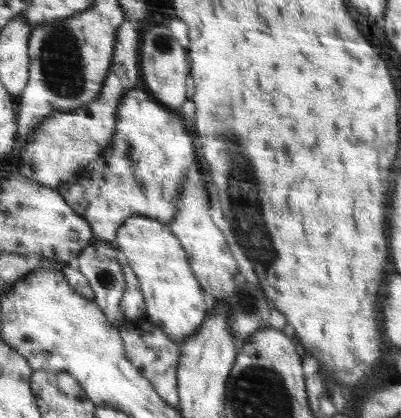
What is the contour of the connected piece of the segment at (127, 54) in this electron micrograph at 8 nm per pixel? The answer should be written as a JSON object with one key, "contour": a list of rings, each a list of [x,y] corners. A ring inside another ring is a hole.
{"contour":[[[130,21],[124,22],[118,27],[115,37],[115,54],[111,70],[107,80],[104,81],[103,90],[100,96],[92,103],[84,105],[84,108],[70,112],[56,113],[48,120],[40,123],[40,128],[36,129],[36,136],[28,137],[26,149],[21,149],[21,173],[27,178],[35,179],[45,186],[60,190],[68,182],[76,182],[88,172],[88,163],[102,155],[102,149],[106,145],[112,144],[112,138],[116,132],[117,112],[122,97],[127,96],[128,90],[132,89],[132,84],[142,78],[141,70],[138,70],[138,44],[141,44],[140,34],[136,32],[138,26]]]}

